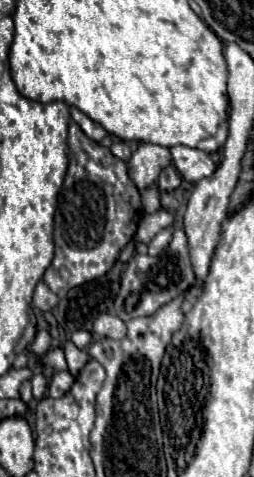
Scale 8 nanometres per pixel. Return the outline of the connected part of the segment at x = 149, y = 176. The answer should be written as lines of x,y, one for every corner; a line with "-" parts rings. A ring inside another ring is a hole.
141,143
139,149
133,153
129,167
129,177
135,181
137,189
143,191
145,187
153,185
159,177
159,173
171,163
171,153
167,147
153,145
153,143

